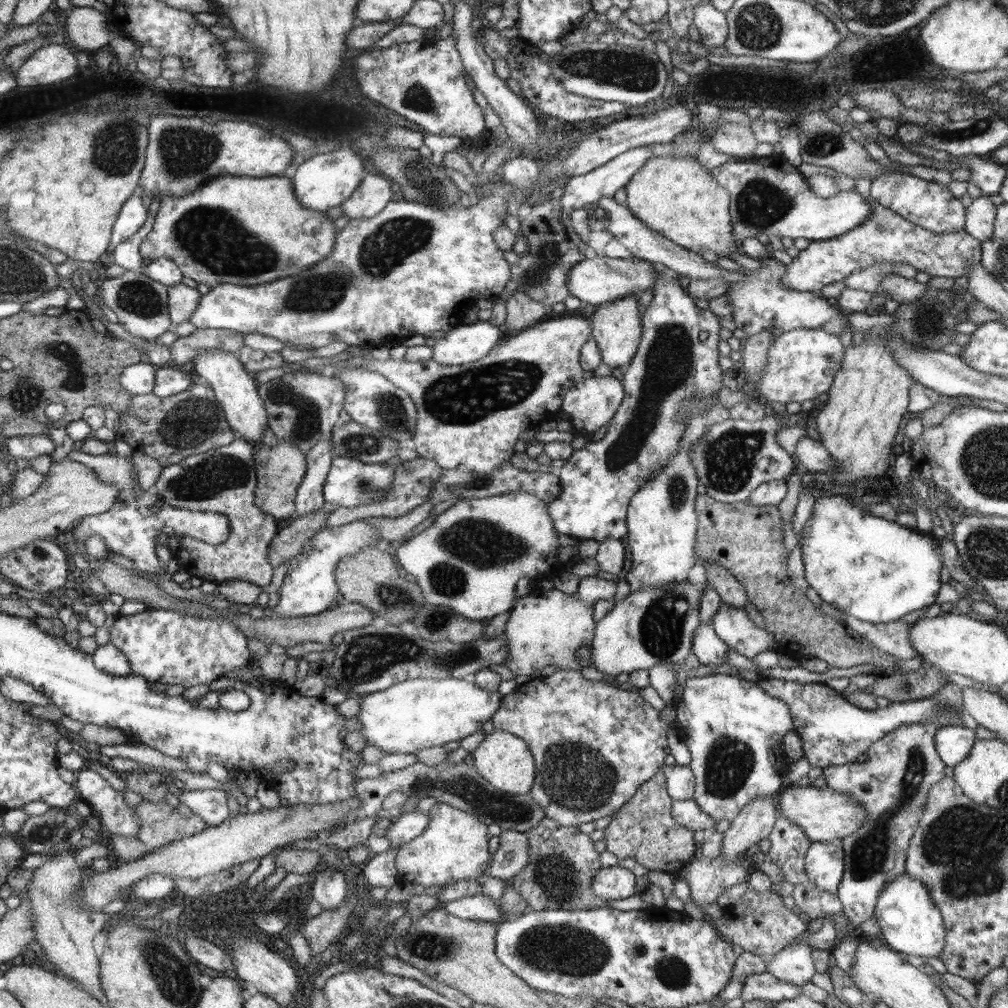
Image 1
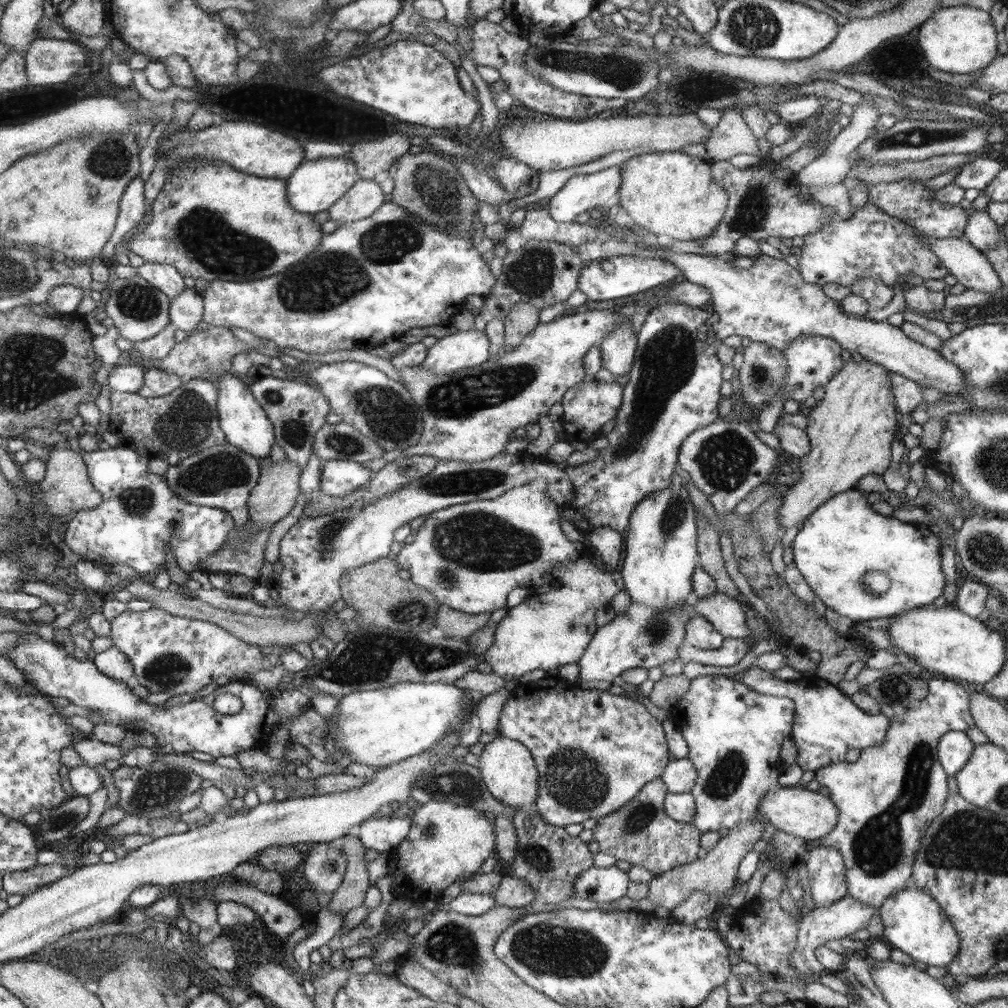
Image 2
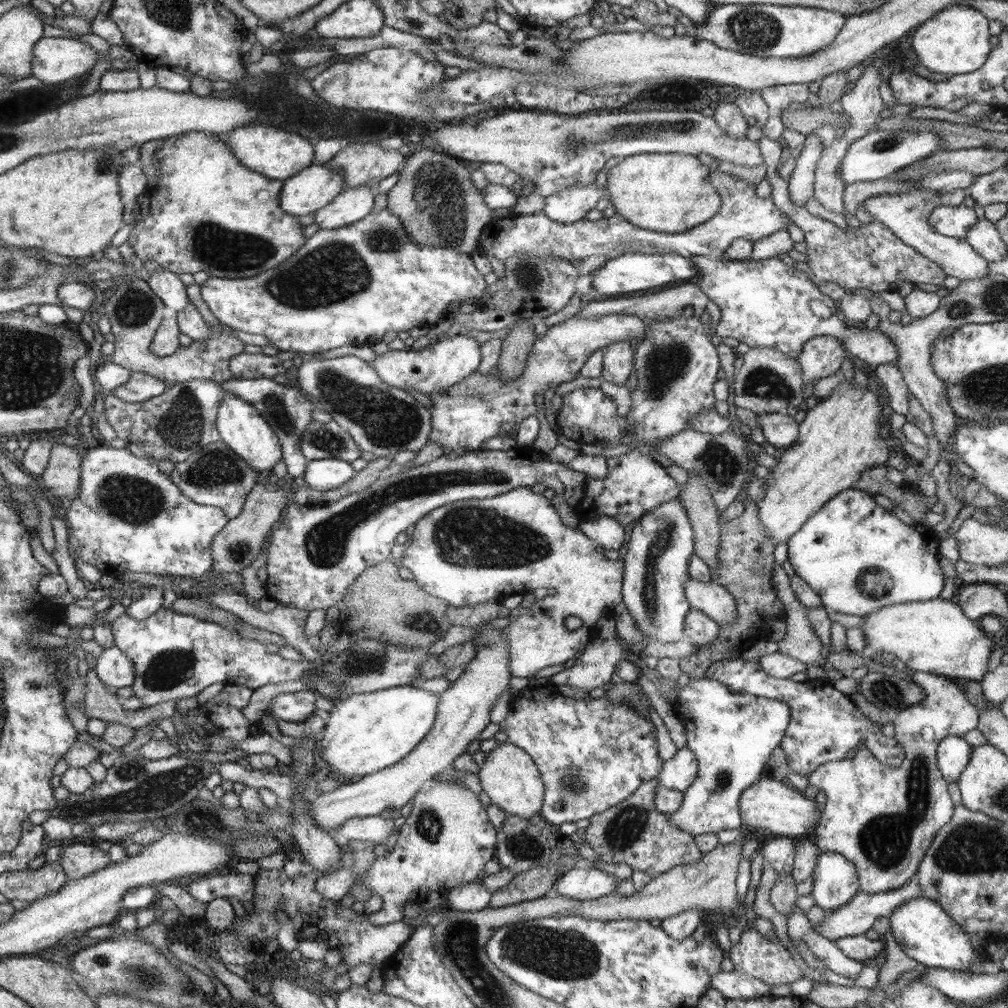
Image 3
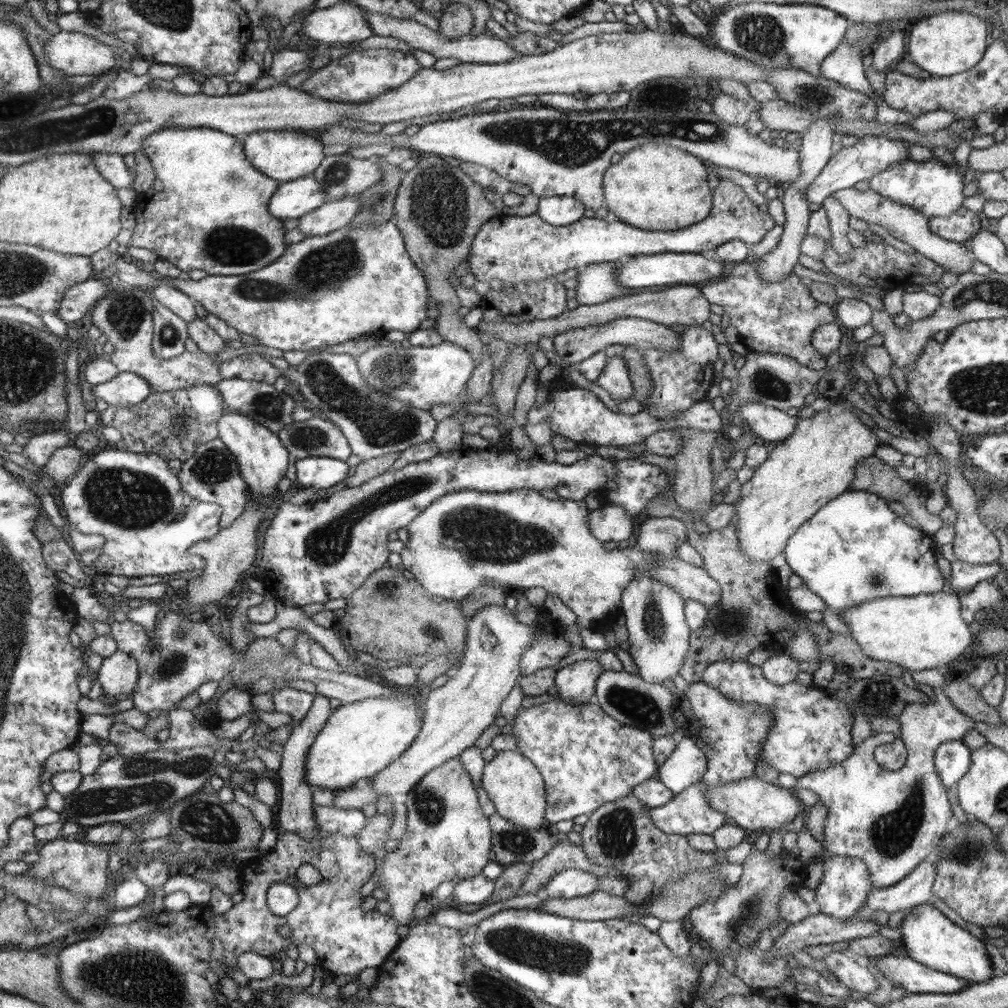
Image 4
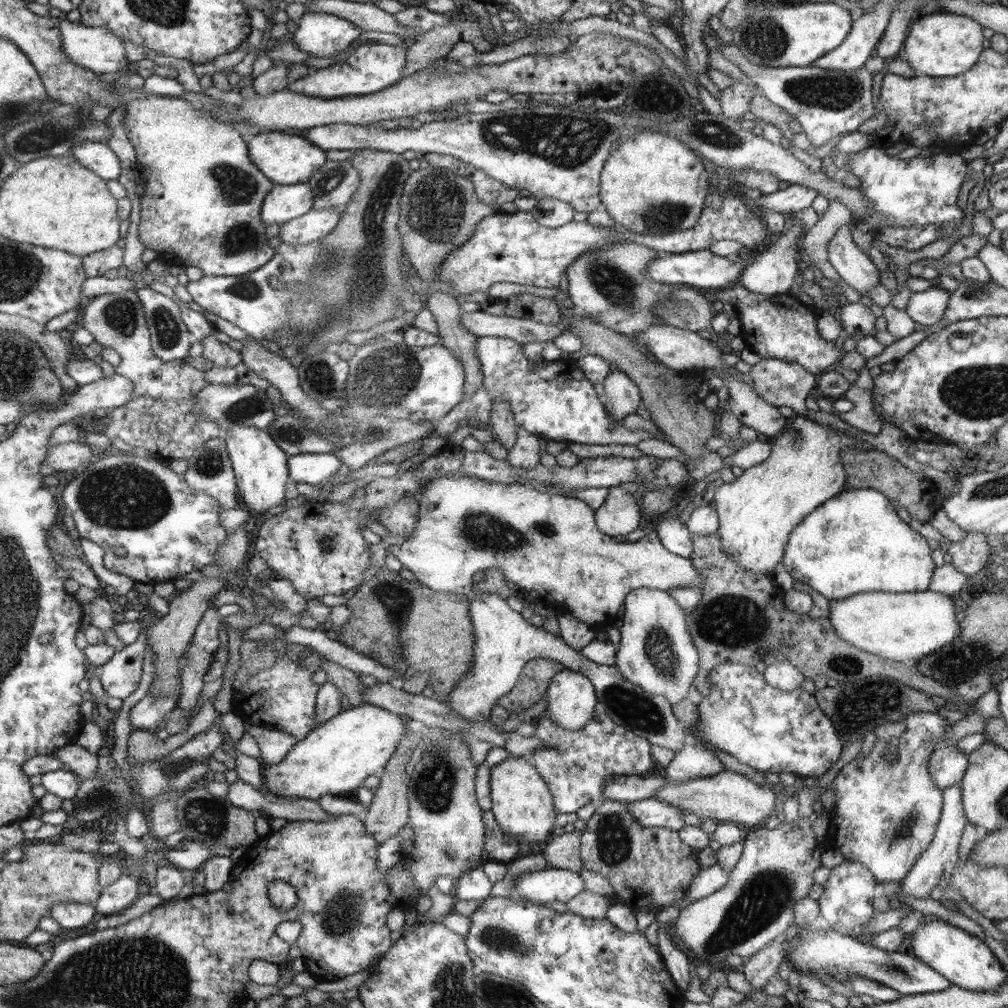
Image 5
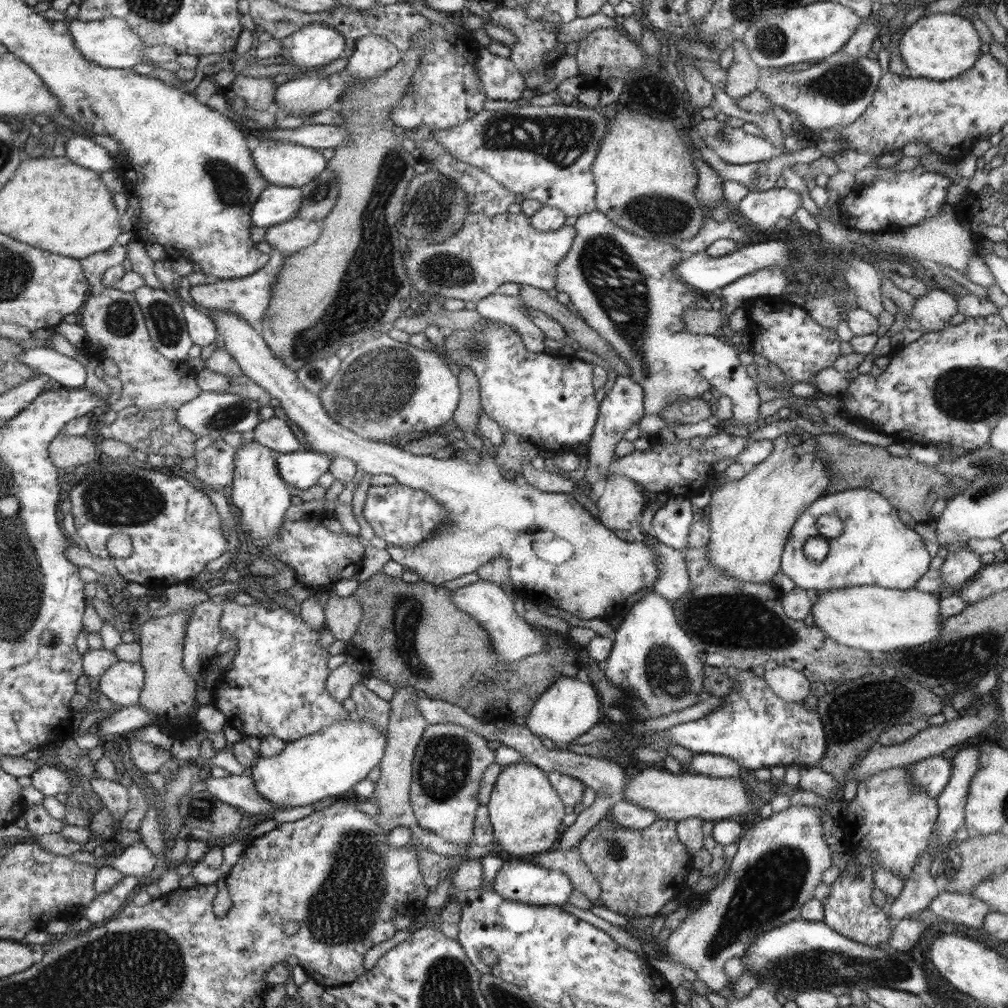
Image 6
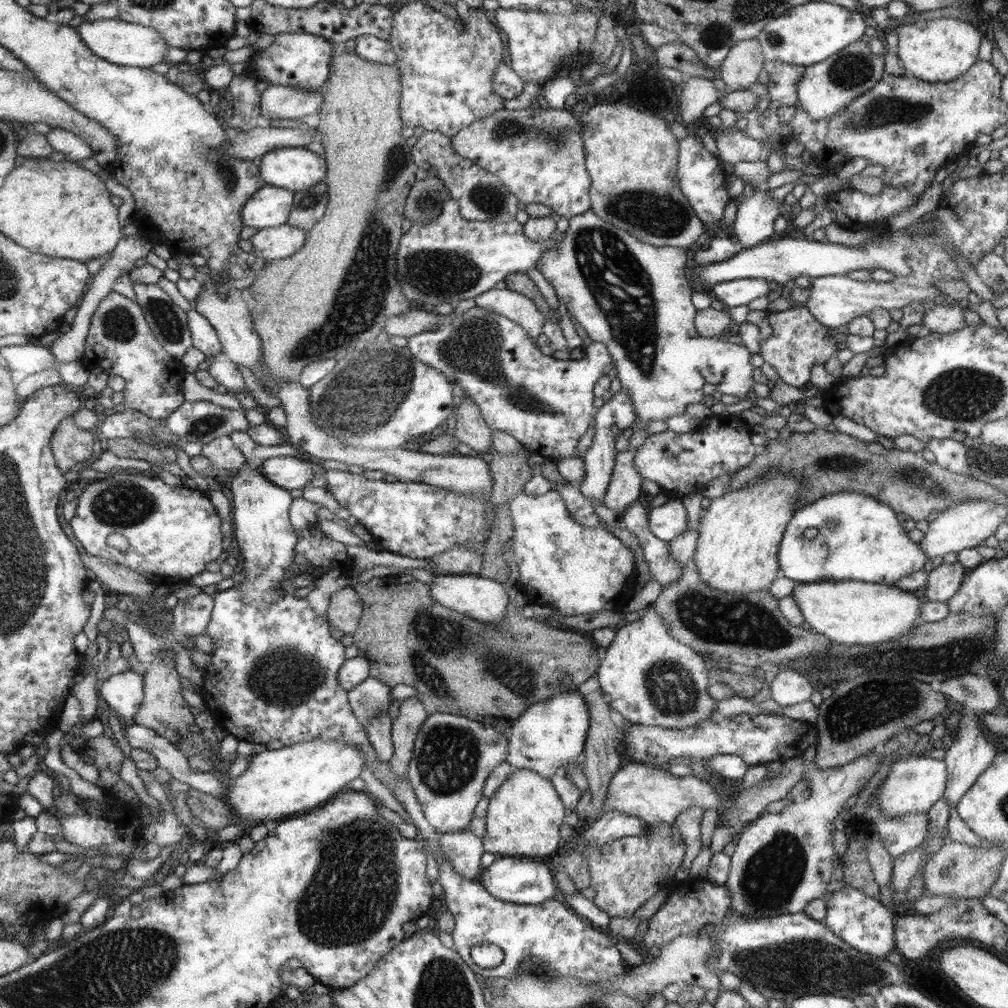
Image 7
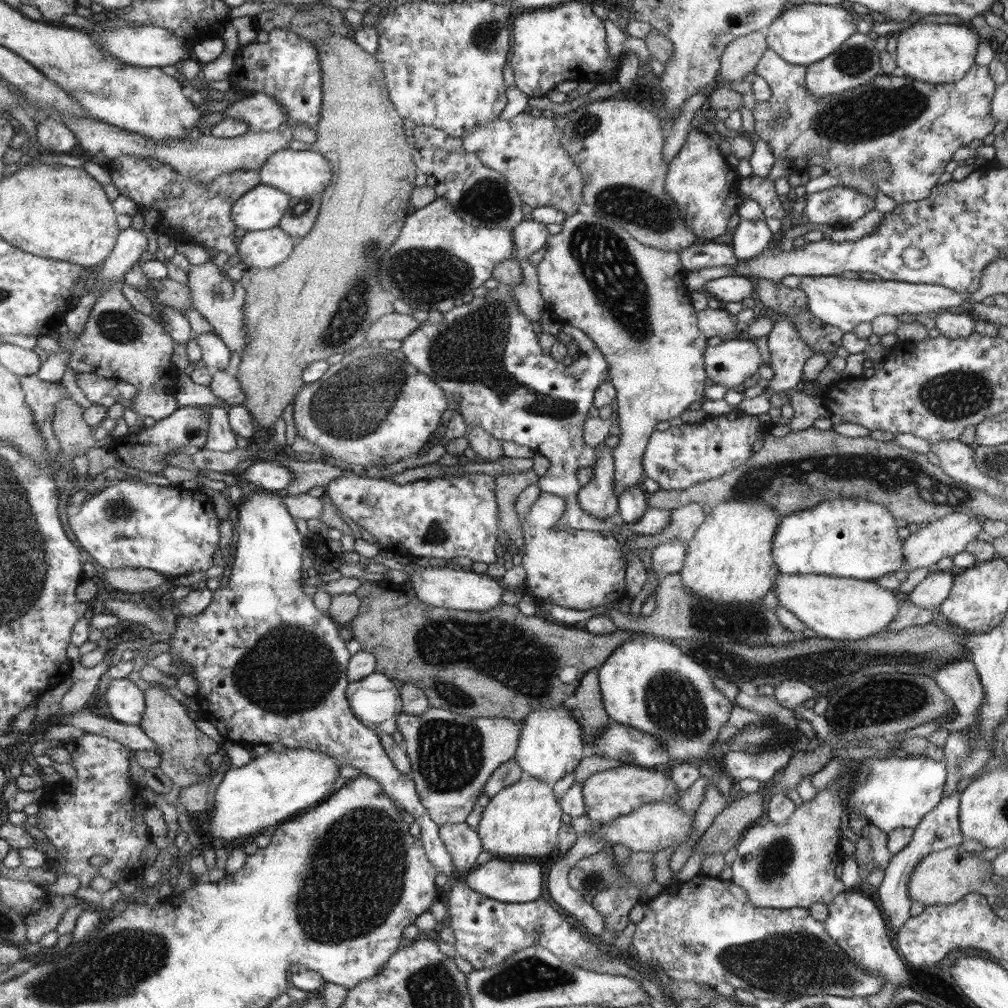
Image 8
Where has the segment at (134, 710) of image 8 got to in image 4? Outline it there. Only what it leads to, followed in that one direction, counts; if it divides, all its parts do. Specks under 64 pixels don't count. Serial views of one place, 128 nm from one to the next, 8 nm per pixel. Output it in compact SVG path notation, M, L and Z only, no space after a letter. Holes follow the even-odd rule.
M118 649L106 657L98 669L98 682L104 693L117 697L132 693L139 680L138 662L134 656Z

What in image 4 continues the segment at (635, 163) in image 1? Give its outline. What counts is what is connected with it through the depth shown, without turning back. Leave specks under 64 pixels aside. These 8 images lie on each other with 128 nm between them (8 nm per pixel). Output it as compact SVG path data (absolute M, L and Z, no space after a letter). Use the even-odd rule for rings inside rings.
M548 197L539 200L536 214L556 226L568 226L584 217L584 204L576 197Z

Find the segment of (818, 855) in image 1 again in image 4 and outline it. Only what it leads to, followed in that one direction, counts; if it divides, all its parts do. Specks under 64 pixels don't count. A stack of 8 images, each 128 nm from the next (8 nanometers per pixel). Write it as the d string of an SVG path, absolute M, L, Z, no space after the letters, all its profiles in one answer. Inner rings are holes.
M826 856L822 859L824 863L824 876L816 893L815 902L820 905L820 913L846 921L856 917L866 907L867 897L873 889L871 884L870 870L867 863L860 859L848 858L847 856Z

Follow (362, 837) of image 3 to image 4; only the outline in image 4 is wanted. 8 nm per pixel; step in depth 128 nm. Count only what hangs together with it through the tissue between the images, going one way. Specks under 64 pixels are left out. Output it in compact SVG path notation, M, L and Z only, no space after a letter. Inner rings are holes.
M315 805L315 819L321 830L332 834L356 836L366 826L366 816L356 808Z

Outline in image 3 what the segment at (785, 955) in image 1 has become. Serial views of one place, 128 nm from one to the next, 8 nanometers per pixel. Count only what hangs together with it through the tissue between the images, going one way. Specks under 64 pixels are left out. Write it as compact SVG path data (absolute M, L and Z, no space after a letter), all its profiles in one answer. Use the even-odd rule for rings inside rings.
M917 875L915 879L910 883L907 883L903 888L897 889L893 892L884 892L881 894L865 894L860 891L855 899L851 903L846 904L842 908L838 908L834 912L827 912L829 916L826 916L819 926L817 926L817 933L822 935L827 940L837 942L840 938L846 936L856 936L868 932L872 929L875 921L881 917L890 917L898 906L902 906L904 902L913 900L914 898L920 898L920 888L917 881Z

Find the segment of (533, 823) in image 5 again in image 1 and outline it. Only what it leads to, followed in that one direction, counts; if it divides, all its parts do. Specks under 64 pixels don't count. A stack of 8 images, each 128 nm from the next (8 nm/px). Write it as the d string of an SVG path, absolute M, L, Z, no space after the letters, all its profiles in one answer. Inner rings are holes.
M495 728L492 732L486 733L482 742L472 751L471 756L472 764L476 766L478 772L502 793L516 796L526 795L535 784L537 766L534 754L527 741L511 732Z

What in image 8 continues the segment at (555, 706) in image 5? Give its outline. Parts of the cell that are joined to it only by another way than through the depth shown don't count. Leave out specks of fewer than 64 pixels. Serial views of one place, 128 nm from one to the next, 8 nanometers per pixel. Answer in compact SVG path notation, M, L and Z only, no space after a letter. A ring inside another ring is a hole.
M564 705L536 709L522 720L521 738L515 760L526 776L540 780L560 780L574 772L587 754L586 739L580 720Z

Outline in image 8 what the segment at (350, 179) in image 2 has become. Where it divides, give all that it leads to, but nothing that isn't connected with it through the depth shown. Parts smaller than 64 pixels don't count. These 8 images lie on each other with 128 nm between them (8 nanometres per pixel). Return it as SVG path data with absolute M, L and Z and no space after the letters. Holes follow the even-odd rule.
M261 182L231 208L237 227L247 231L267 231L278 227L291 206L291 197L280 189Z

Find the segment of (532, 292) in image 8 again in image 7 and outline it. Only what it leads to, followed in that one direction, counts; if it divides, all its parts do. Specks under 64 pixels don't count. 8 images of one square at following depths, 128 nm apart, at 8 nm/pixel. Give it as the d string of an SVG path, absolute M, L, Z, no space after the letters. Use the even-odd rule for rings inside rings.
M492 288L484 294L474 298L475 306L490 308L492 312L510 317L518 321L527 332L531 334L532 340L536 340L542 332L542 325L546 321L545 314L534 304L532 298L516 292L516 290Z

